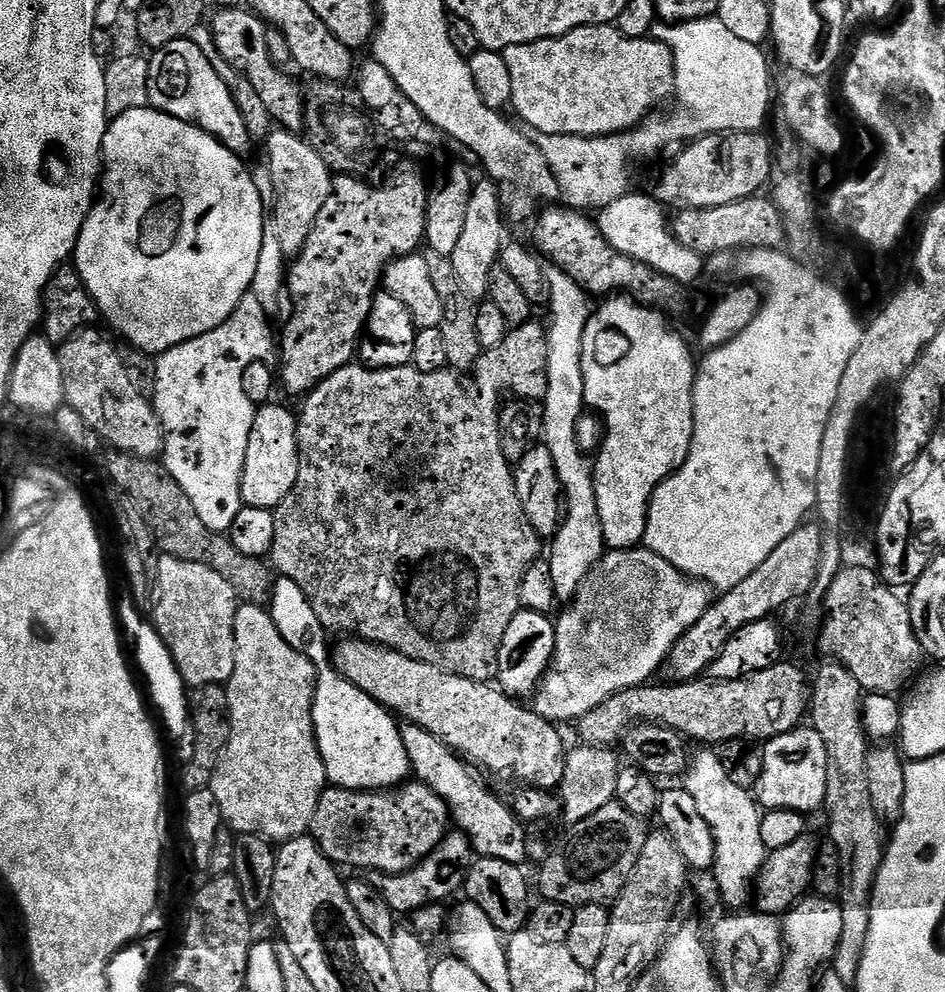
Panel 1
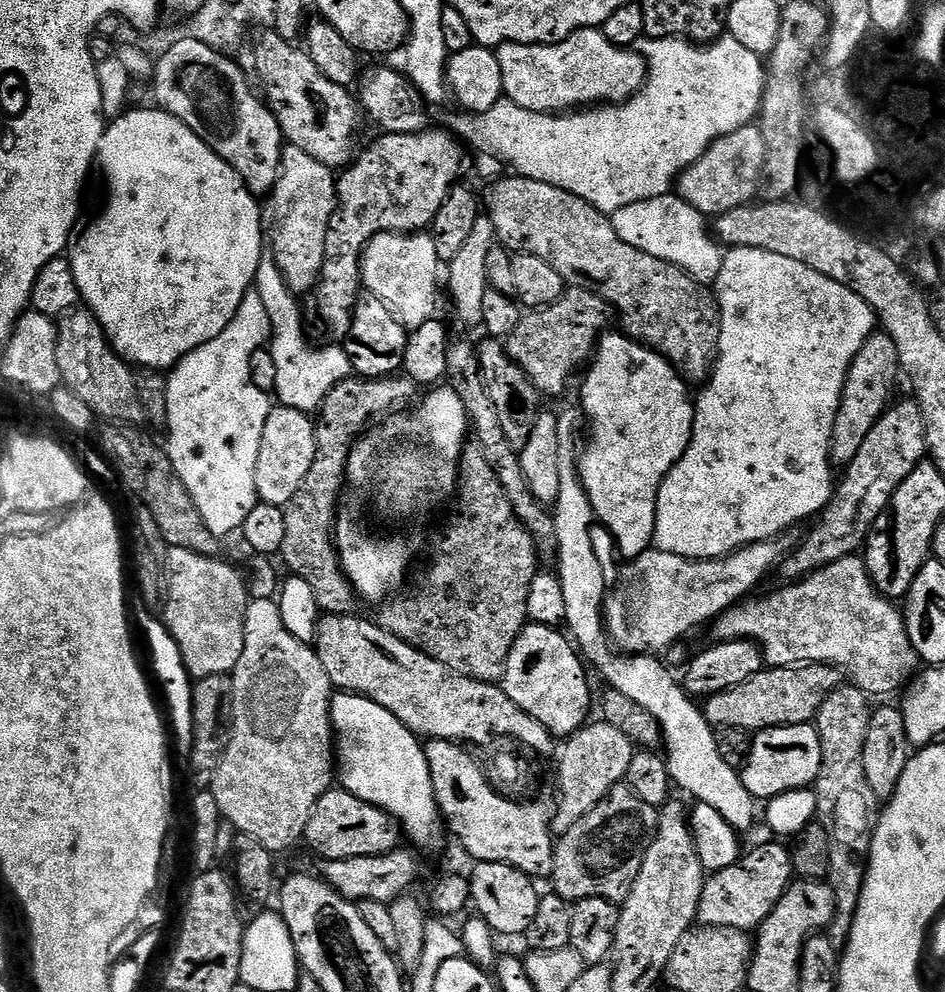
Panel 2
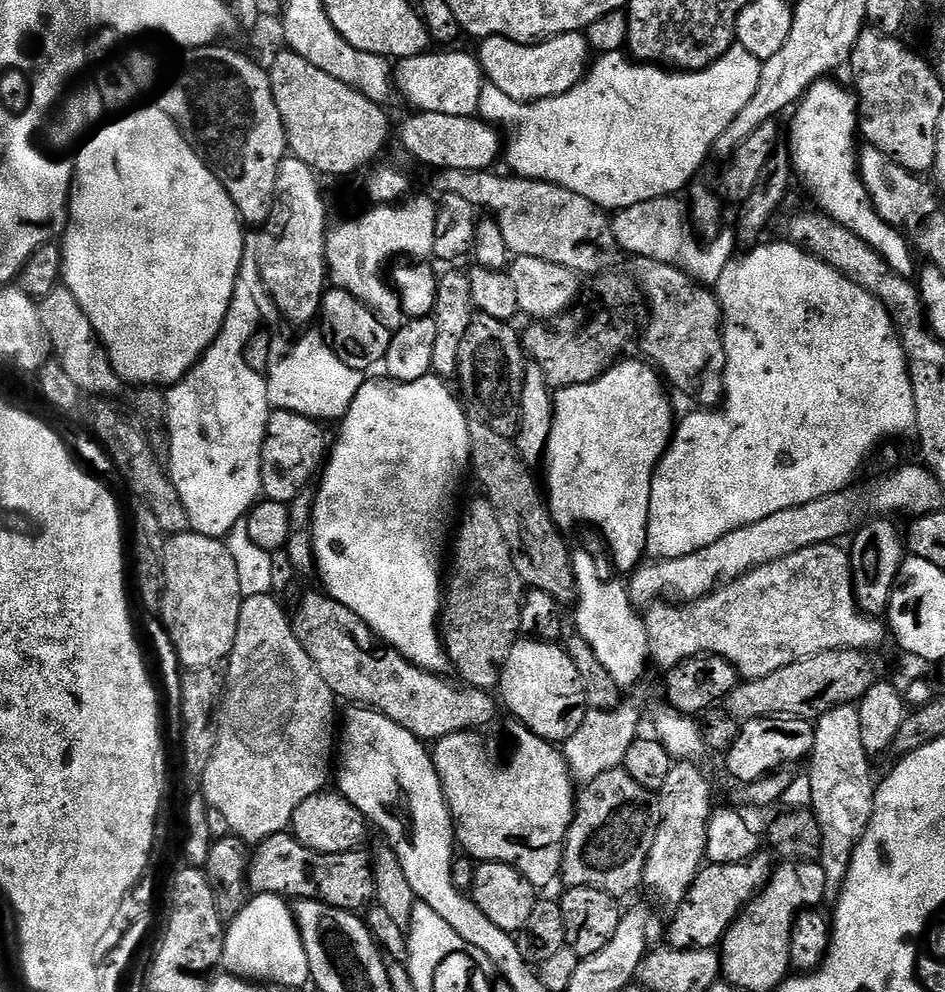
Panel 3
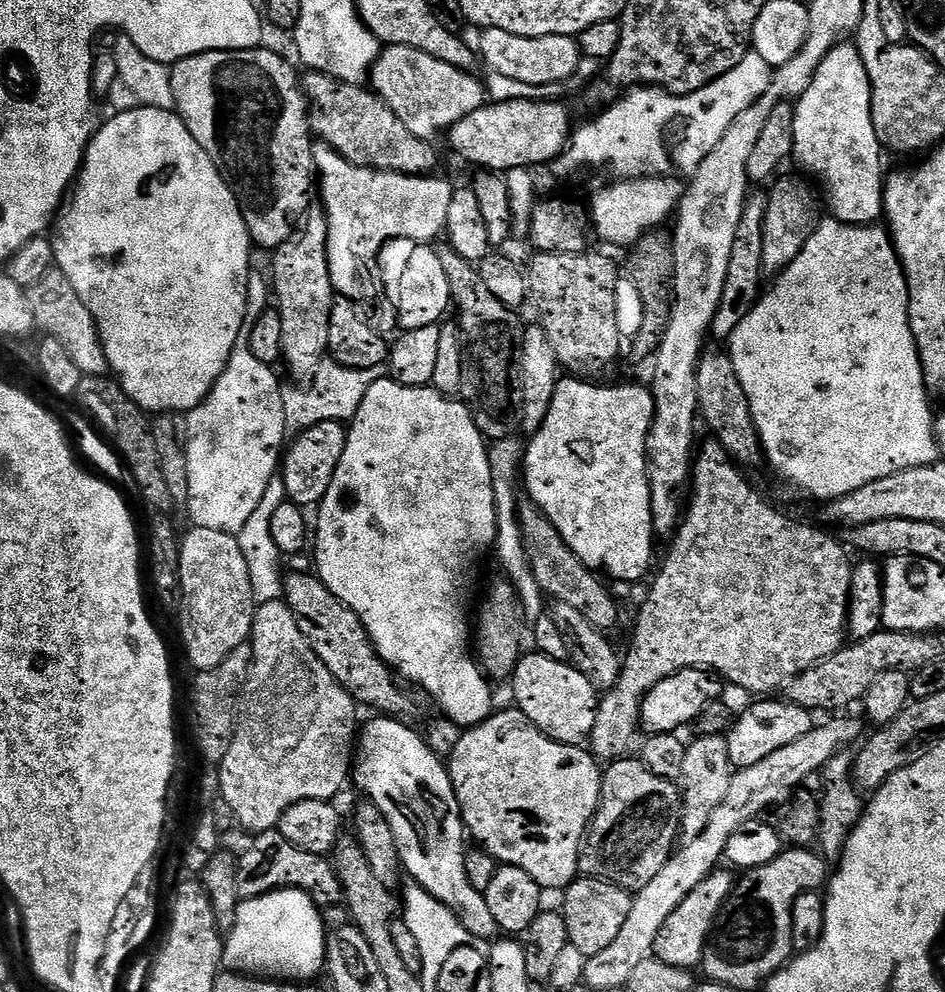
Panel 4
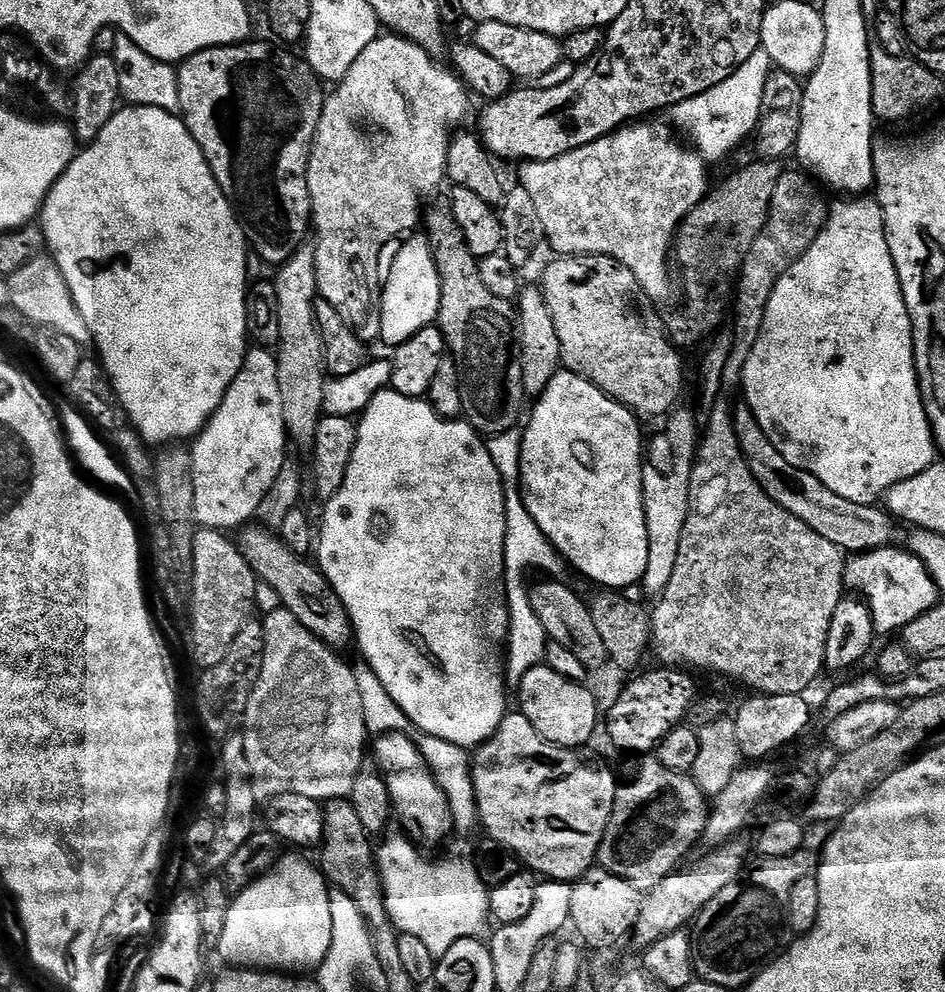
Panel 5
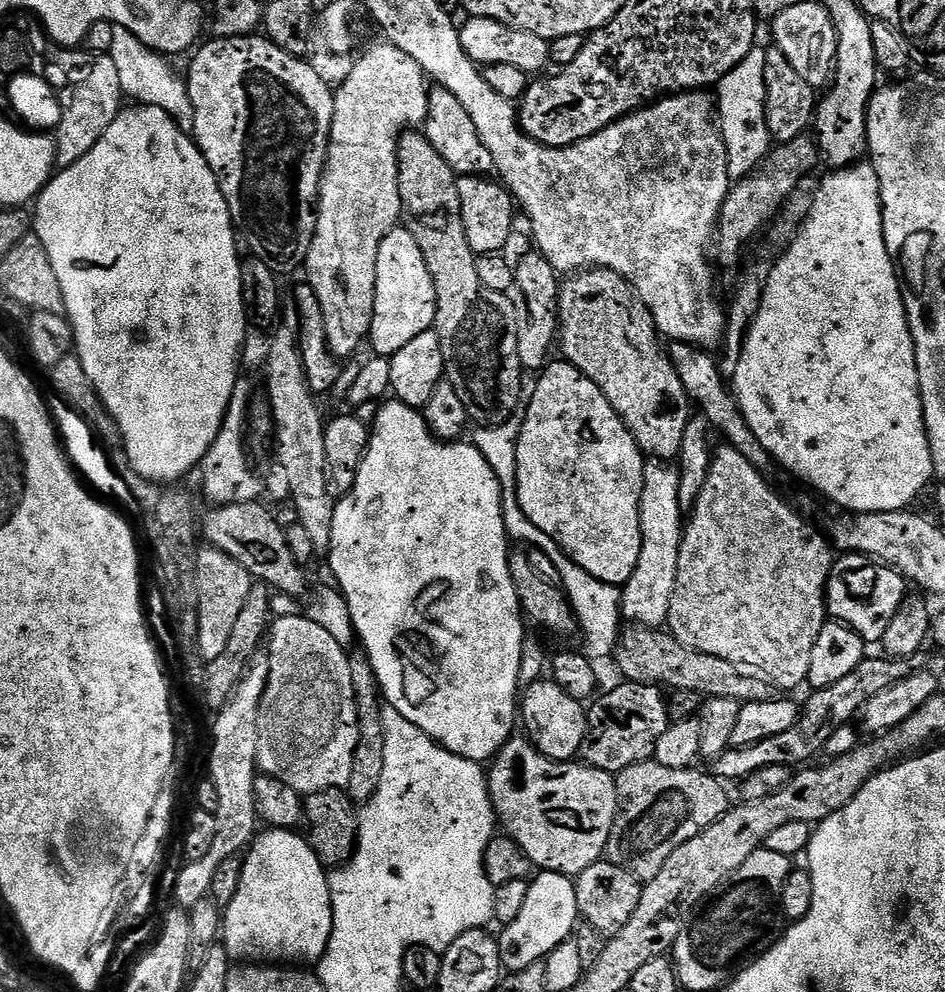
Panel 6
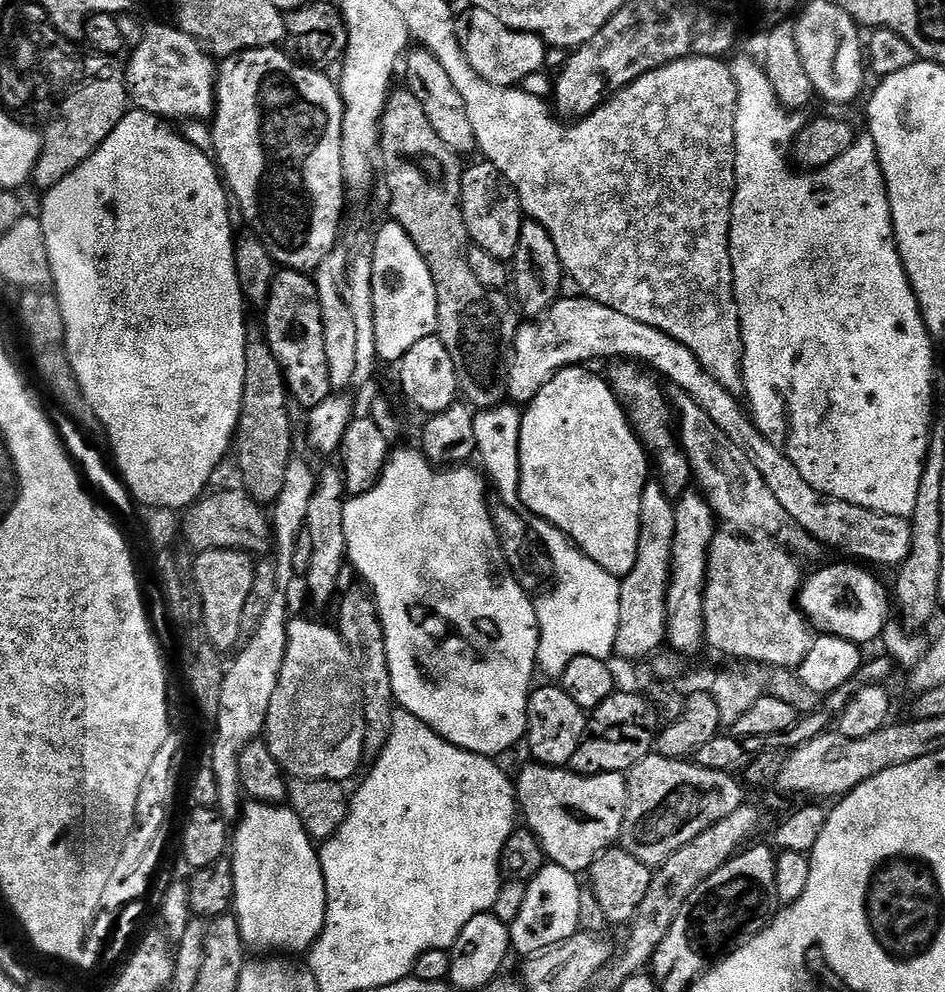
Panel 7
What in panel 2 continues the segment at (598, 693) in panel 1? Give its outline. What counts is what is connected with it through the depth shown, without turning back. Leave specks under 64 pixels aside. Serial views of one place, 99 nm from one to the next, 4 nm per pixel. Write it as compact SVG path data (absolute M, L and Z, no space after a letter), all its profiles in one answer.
M781 534L771 540L747 544L718 560L687 560L685 556L678 554L649 550L638 559L627 561L616 585L613 588L611 585L604 598L604 627L609 641L624 654L664 654L660 652L666 651L675 640L682 639L691 628L715 621L727 608L741 603L749 594L755 593L755 588L767 578L768 571L771 568L773 571L792 551L794 540L790 537L791 535Z

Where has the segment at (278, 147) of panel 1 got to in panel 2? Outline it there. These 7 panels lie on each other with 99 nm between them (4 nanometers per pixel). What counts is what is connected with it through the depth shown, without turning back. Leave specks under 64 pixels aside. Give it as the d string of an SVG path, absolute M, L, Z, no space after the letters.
M291 146L283 149L280 172L270 193L272 212L276 215L276 229L270 232L270 247L278 270L296 294L311 293L320 279L326 258L326 234L336 212L336 181L333 169L310 158L310 154Z

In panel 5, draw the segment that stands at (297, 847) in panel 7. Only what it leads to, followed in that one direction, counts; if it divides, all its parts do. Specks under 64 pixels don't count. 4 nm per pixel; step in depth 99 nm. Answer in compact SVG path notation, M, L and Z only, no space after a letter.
M281 855L280 859L257 878L246 890L242 890L229 903L226 914L226 930L218 945L218 953L225 965L241 970L271 970L277 974L304 974L307 968L319 969L326 958L332 941L332 923L330 922L330 885L324 879L323 872L315 863L307 864L303 855Z

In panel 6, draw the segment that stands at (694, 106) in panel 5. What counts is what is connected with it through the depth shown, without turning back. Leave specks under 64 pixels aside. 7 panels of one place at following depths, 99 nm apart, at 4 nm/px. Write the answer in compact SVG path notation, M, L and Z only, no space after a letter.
M757 46L730 74L723 76L718 85L718 127L728 155L728 173L735 182L754 171L773 147L772 135L766 126L766 86L762 78L764 69L763 47Z

